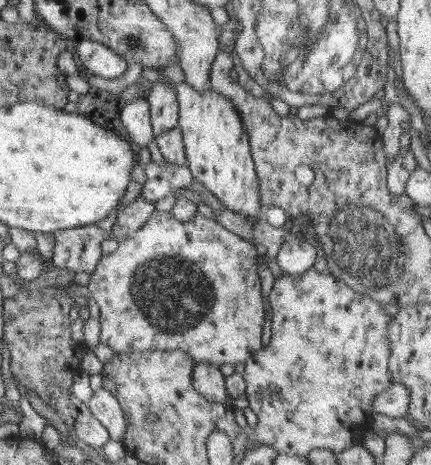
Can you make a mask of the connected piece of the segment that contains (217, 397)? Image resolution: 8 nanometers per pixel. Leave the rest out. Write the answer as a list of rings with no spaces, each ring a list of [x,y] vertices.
[[[199,361],[194,373],[196,388],[208,399],[222,403],[233,399],[228,392],[227,377],[221,367],[210,361]]]

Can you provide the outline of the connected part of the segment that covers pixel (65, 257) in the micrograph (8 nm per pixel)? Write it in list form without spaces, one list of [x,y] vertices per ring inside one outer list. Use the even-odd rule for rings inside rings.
[[[114,210],[108,219],[98,224],[57,231],[54,234],[56,265],[80,274],[95,273],[106,255],[103,252],[104,241],[115,232],[118,220],[118,210]]]

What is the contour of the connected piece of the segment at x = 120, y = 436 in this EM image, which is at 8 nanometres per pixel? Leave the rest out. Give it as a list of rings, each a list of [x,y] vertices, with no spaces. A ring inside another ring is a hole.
[[[102,387],[96,391],[90,400],[90,407],[92,412],[108,428],[112,439],[118,440],[118,442],[125,441],[129,431],[129,425],[124,418],[126,411],[120,400],[110,390]]]

